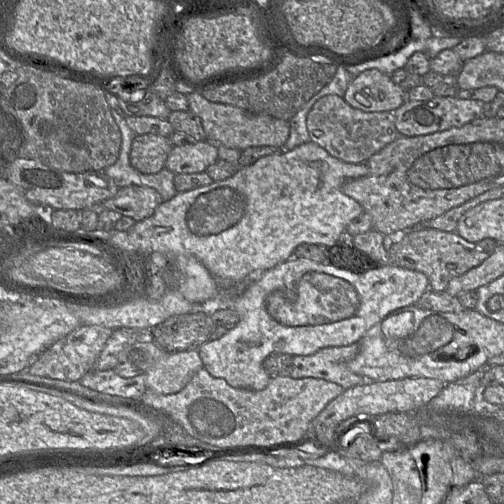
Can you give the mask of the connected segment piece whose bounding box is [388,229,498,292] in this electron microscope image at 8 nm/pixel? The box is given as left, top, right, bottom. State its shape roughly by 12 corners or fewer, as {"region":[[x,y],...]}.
{"region":[[457,232],[400,233],[389,263],[425,274],[429,289],[482,264],[498,243]]}

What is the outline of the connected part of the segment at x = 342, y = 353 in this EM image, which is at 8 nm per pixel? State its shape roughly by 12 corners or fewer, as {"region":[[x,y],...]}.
{"region":[[358,342],[293,356],[293,379],[323,379],[344,390],[367,380],[348,362]]}

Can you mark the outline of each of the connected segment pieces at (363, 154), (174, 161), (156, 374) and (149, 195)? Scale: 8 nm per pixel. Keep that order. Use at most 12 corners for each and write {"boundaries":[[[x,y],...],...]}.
{"boundaries":[[[338,95],[306,124],[331,156],[366,162],[399,136],[393,112],[364,112]],[[211,141],[174,146],[166,168],[204,172],[218,160]],[[198,350],[166,352],[145,373],[146,389],[181,391],[203,368]],[[119,188],[100,209],[140,222],[162,203],[155,189]]]}

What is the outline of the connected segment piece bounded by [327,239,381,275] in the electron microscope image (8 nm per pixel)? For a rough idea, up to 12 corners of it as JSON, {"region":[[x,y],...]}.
{"region":[[354,244],[329,247],[327,264],[355,275],[381,267]]}

